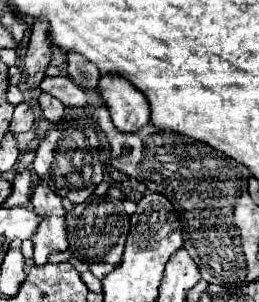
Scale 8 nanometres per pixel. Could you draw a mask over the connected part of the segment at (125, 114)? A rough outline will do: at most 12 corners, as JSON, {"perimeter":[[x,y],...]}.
{"perimeter":[[101,76],[115,128],[137,132],[151,122],[149,102],[127,80]]}

